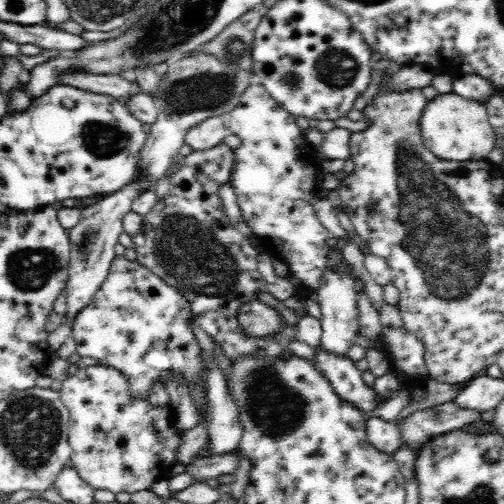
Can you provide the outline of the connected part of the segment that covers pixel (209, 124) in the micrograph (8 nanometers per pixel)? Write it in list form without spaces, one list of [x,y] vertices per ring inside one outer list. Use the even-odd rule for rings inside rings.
[[[213,116],[191,128],[184,139],[194,151],[201,151],[218,146],[228,135],[222,116]]]

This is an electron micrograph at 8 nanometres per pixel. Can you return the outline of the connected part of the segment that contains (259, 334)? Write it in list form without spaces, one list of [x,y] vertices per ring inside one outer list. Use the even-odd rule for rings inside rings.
[[[259,299],[250,300],[240,306],[238,323],[241,332],[251,338],[270,338],[282,331],[283,316]]]

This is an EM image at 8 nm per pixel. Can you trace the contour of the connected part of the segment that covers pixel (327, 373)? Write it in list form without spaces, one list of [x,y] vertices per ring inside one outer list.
[[[319,346],[315,349],[318,369],[344,402],[350,402],[366,414],[380,406],[378,393],[366,386],[356,361],[346,356],[334,356]]]

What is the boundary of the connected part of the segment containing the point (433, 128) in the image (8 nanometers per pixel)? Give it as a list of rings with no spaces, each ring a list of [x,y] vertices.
[[[453,90],[449,93],[439,93],[437,97],[427,102],[418,127],[424,146],[442,160],[486,160],[488,154],[496,146],[496,136],[489,123],[488,111],[484,102],[468,100]]]

